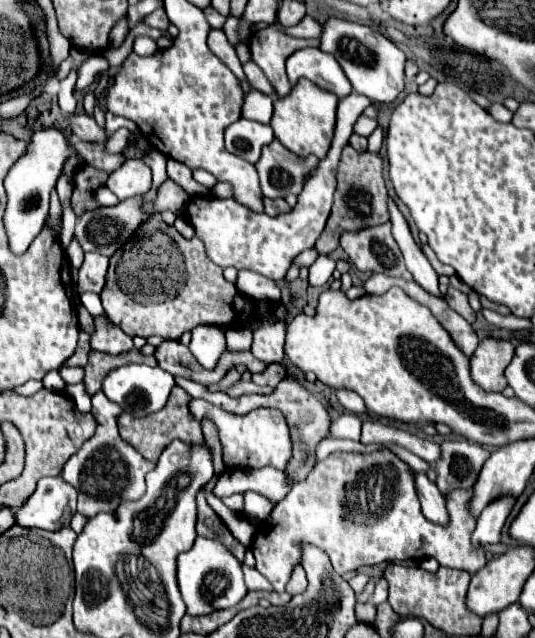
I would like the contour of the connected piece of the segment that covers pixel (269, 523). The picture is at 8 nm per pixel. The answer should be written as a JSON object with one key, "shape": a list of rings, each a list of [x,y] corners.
{"shape":[[[378,451],[370,455],[358,455],[358,453],[332,453],[326,459],[316,463],[316,469],[308,475],[306,481],[292,485],[284,501],[278,501],[270,513],[268,519],[264,519],[256,527],[252,553],[256,559],[256,569],[272,583],[274,591],[282,593],[290,573],[292,565],[300,563],[300,543],[308,541],[314,545],[320,545],[330,561],[336,573],[344,575],[348,571],[356,571],[362,565],[378,565],[378,563],[392,563],[402,559],[424,559],[424,557],[436,557],[436,561],[444,567],[464,569],[468,573],[476,573],[486,565],[486,552],[502,554],[508,545],[498,543],[484,547],[474,547],[470,537],[476,527],[476,519],[468,511],[468,501],[472,499],[472,491],[466,489],[452,489],[446,493],[446,507],[450,513],[450,521],[446,527],[430,523],[420,509],[418,493],[412,481],[412,469],[402,463],[394,453],[390,451]]]}

